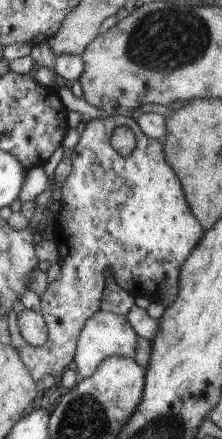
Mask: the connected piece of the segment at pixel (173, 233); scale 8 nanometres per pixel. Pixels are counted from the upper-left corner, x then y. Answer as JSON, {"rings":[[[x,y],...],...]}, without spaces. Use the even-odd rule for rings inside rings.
{"rings":[[[114,115],[106,119],[91,119],[77,144],[72,147],[69,159],[71,169],[61,186],[60,209],[51,223],[52,241],[56,241],[60,272],[54,282],[47,284],[46,290],[39,297],[39,312],[45,316],[49,339],[39,347],[24,344],[17,348],[34,380],[50,374],[59,382],[62,370],[72,362],[72,354],[76,351],[83,324],[100,307],[104,272],[109,270],[115,283],[133,297],[143,296],[153,300],[160,294],[174,296],[177,294],[181,264],[205,234],[185,199],[178,176],[165,159],[161,140],[147,137],[135,118]],[[117,126],[127,126],[135,136],[135,148],[125,157],[119,156],[109,144],[110,135]]]}

